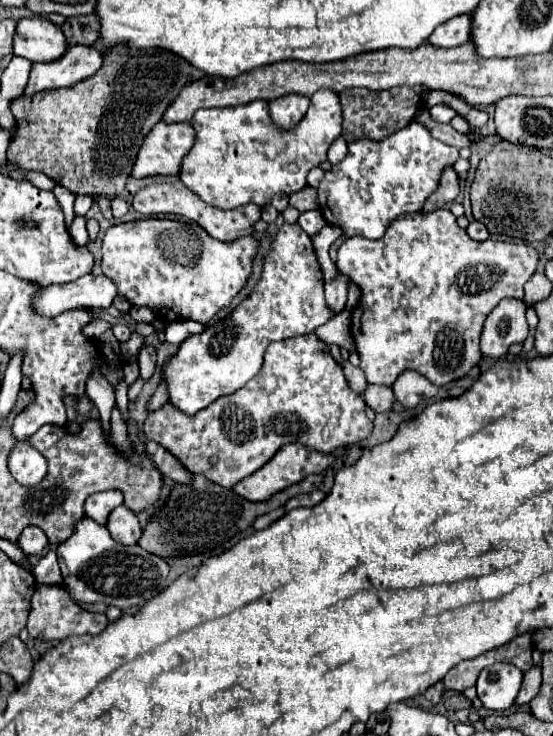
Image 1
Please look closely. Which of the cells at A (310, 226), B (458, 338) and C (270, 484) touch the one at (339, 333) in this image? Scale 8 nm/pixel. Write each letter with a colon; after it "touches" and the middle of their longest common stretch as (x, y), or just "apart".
A: apart
B: touches (351, 332)
C: apart

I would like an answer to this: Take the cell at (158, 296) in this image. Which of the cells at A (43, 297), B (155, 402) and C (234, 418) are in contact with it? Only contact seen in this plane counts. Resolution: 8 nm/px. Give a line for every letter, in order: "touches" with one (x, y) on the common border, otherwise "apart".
A: touches (113, 281)
B: apart
C: apart

